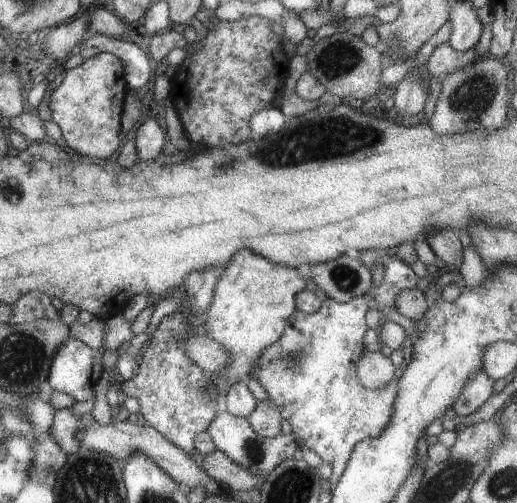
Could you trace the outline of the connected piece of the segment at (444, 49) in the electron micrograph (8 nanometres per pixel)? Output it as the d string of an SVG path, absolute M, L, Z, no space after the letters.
M444 42L436 46L426 65L430 75L443 80L448 74L472 65L476 58L474 48L470 48L465 52L459 52L448 42Z

